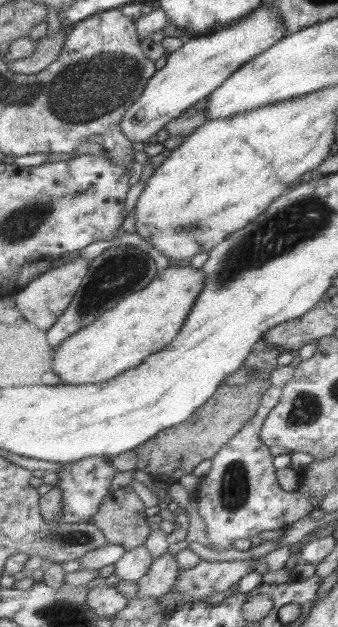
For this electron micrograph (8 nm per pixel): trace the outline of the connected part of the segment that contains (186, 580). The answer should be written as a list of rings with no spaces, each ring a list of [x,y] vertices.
[[[262,557],[222,562],[207,562],[201,559],[194,567],[179,570],[179,575],[177,575],[172,589],[181,595],[180,603],[202,601],[203,598],[210,597],[212,592],[225,592],[225,590],[229,589],[232,585],[237,584],[238,580],[244,574],[253,570],[252,565],[254,564],[254,560],[260,560],[261,558]]]

